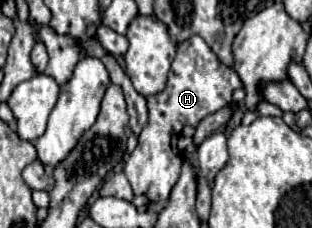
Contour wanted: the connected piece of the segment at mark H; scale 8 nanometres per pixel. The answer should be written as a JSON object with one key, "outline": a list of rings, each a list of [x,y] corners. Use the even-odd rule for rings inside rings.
{"outline":[[[193,36],[177,46],[177,56],[171,62],[169,80],[163,92],[147,98],[149,120],[139,134],[139,144],[131,152],[129,162],[123,172],[133,186],[135,194],[145,194],[151,202],[167,202],[171,188],[175,186],[183,154],[177,150],[177,140],[185,124],[199,124],[205,116],[225,108],[233,100],[233,92],[241,88],[241,78],[237,72],[213,54],[201,36]]]}

